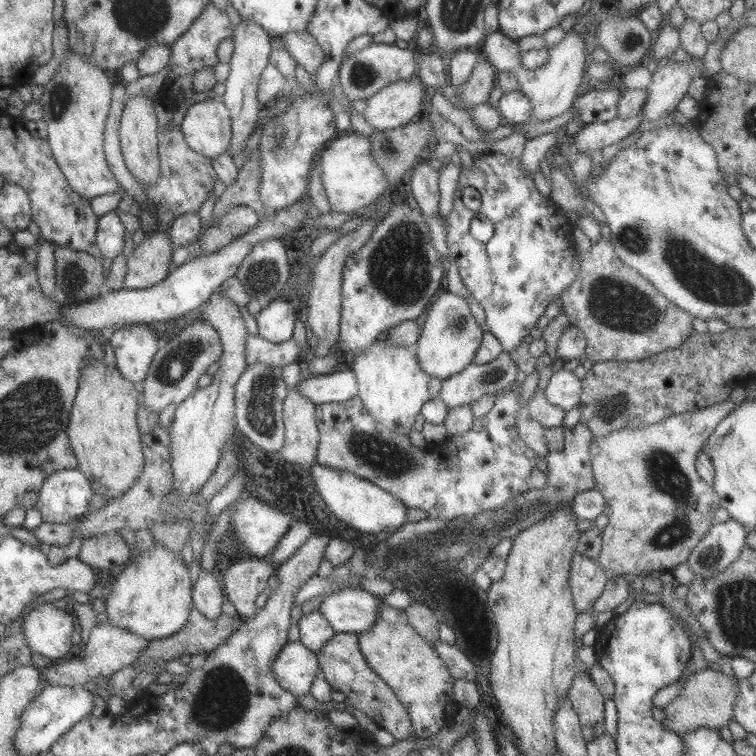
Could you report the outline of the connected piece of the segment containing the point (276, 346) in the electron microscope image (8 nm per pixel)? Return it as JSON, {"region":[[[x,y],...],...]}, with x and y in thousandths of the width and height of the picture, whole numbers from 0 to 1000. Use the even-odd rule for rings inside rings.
{"region":[[[329,442],[324,458],[328,483],[349,480],[357,484],[376,485],[397,474],[397,454],[386,446],[376,452],[357,452],[343,443]]]}

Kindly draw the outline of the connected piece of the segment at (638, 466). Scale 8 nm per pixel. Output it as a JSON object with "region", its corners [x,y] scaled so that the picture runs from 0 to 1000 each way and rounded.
{"region":[[[963,526],[929,542],[885,550],[873,558],[841,567],[823,567],[804,578],[783,579],[780,587],[782,620],[788,647],[807,669],[804,693],[796,705],[798,721],[790,737],[794,750],[806,766],[827,759],[854,762],[890,754],[907,745],[915,728],[935,708],[944,677],[954,671],[954,660],[943,643],[937,643],[922,627],[921,611],[926,595],[942,571],[976,534]]]}

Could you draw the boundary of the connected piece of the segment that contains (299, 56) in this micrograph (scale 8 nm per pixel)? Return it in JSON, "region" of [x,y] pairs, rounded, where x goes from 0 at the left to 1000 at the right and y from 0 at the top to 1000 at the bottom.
{"region":[[[381,42],[370,48],[377,66],[380,66],[397,87],[410,99],[426,89],[430,78],[429,67],[421,54],[407,42]]]}

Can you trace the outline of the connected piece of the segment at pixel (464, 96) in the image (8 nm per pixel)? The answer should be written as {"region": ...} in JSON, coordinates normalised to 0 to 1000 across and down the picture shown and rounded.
{"region":[[[632,70],[630,90],[622,104],[611,115],[604,116],[612,144],[622,146],[620,140],[646,136],[651,115],[657,110],[657,97],[644,73]]]}

